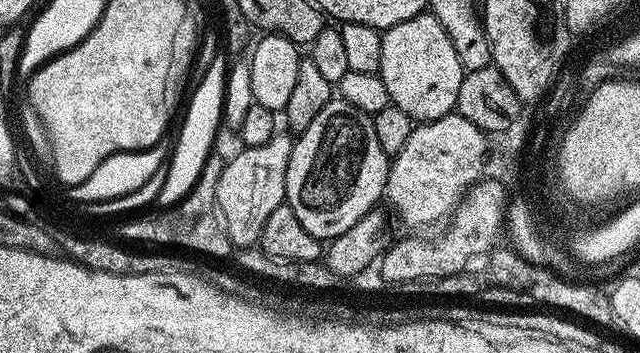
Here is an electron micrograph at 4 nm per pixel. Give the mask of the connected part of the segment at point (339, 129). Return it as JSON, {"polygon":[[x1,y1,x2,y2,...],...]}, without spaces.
{"polygon":[[334,97,328,102,326,109,322,109,322,113,318,113,318,117,310,121,305,131,295,136,286,169,286,205,294,209,294,217,298,217,306,233,321,241,331,241,346,233,346,229,353,227,386,195,389,170,390,157,382,149,382,145,378,145,378,133,374,133,372,116,354,109,354,105,344,99]]}

